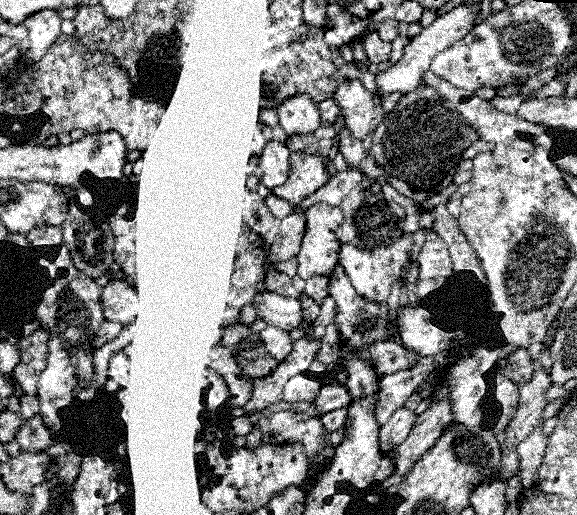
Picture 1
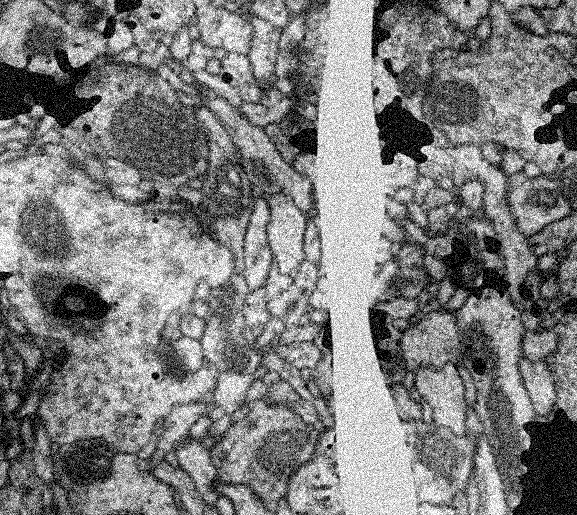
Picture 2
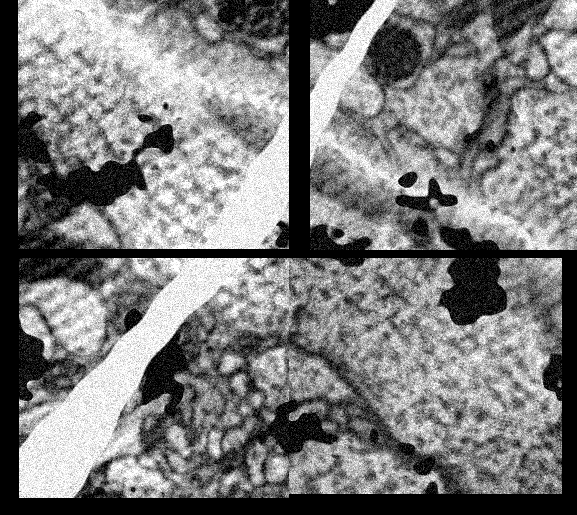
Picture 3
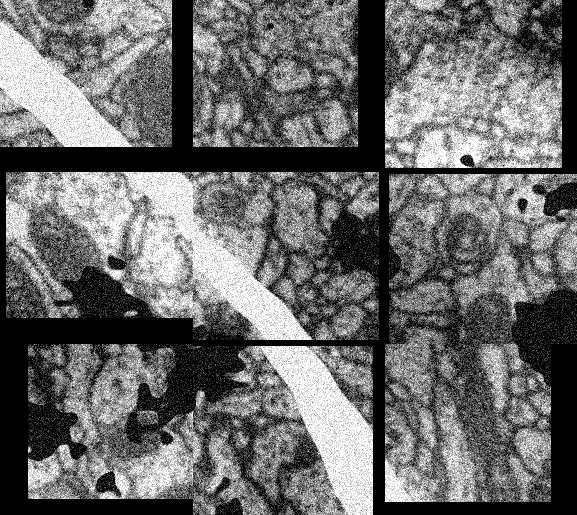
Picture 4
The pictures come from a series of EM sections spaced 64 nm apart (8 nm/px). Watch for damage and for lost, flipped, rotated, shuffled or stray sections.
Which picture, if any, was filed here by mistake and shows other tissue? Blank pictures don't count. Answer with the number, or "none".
3

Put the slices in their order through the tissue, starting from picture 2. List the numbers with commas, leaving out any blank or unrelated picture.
2, 4, 1

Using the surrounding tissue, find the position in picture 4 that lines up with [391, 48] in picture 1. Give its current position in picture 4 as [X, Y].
[199, 6]

